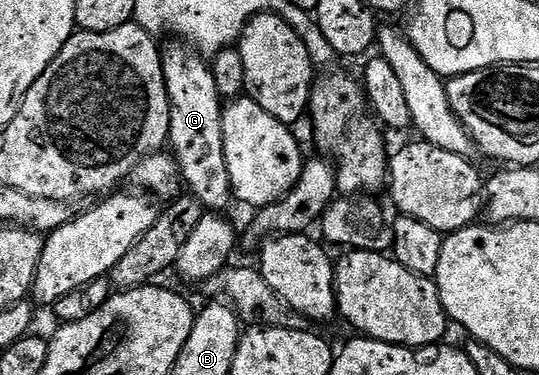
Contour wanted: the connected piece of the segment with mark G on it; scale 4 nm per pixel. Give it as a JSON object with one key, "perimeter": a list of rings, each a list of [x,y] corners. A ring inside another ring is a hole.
{"perimeter":[[[176,49],[173,53],[165,52],[163,54],[162,60],[164,63],[164,82],[166,83],[166,91],[168,92],[168,102],[170,103],[170,131],[168,132],[169,142],[174,146],[176,144],[176,149],[180,152],[180,157],[178,156],[179,164],[182,166],[182,177],[188,180],[188,185],[190,188],[191,196],[199,198],[204,204],[205,210],[208,211],[224,211],[224,208],[228,205],[228,197],[233,196],[233,191],[231,184],[228,180],[228,164],[226,163],[226,155],[223,151],[223,112],[222,112],[222,100],[218,93],[217,87],[215,87],[214,75],[210,68],[209,62],[205,60],[203,56],[197,55],[195,52],[187,51],[188,53],[183,53],[182,50]]]}

